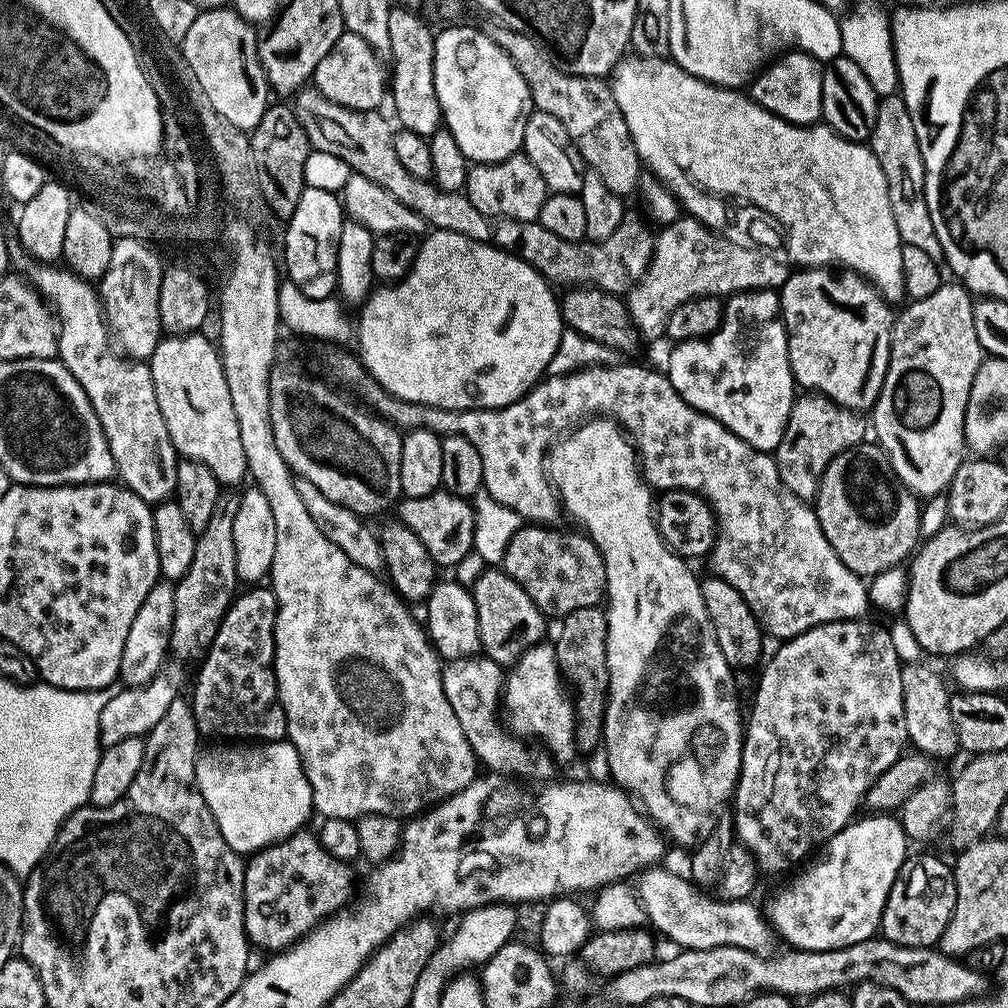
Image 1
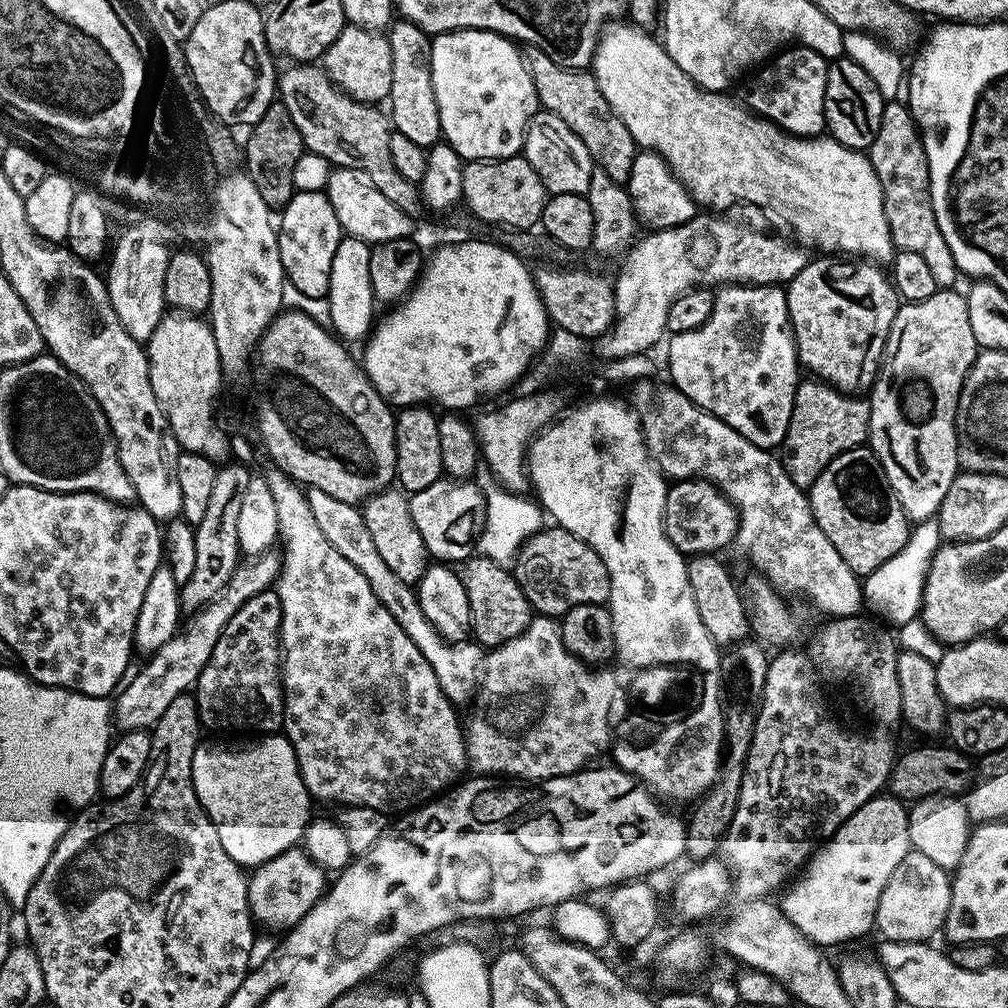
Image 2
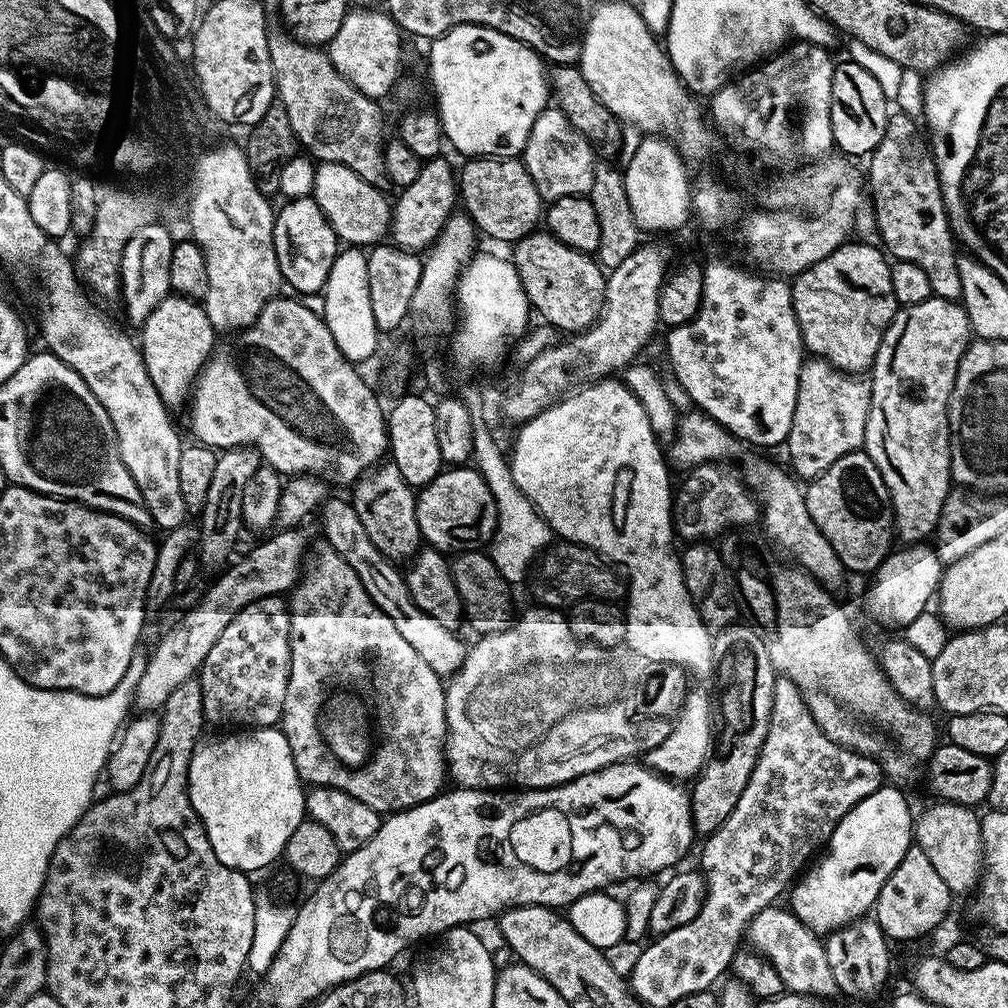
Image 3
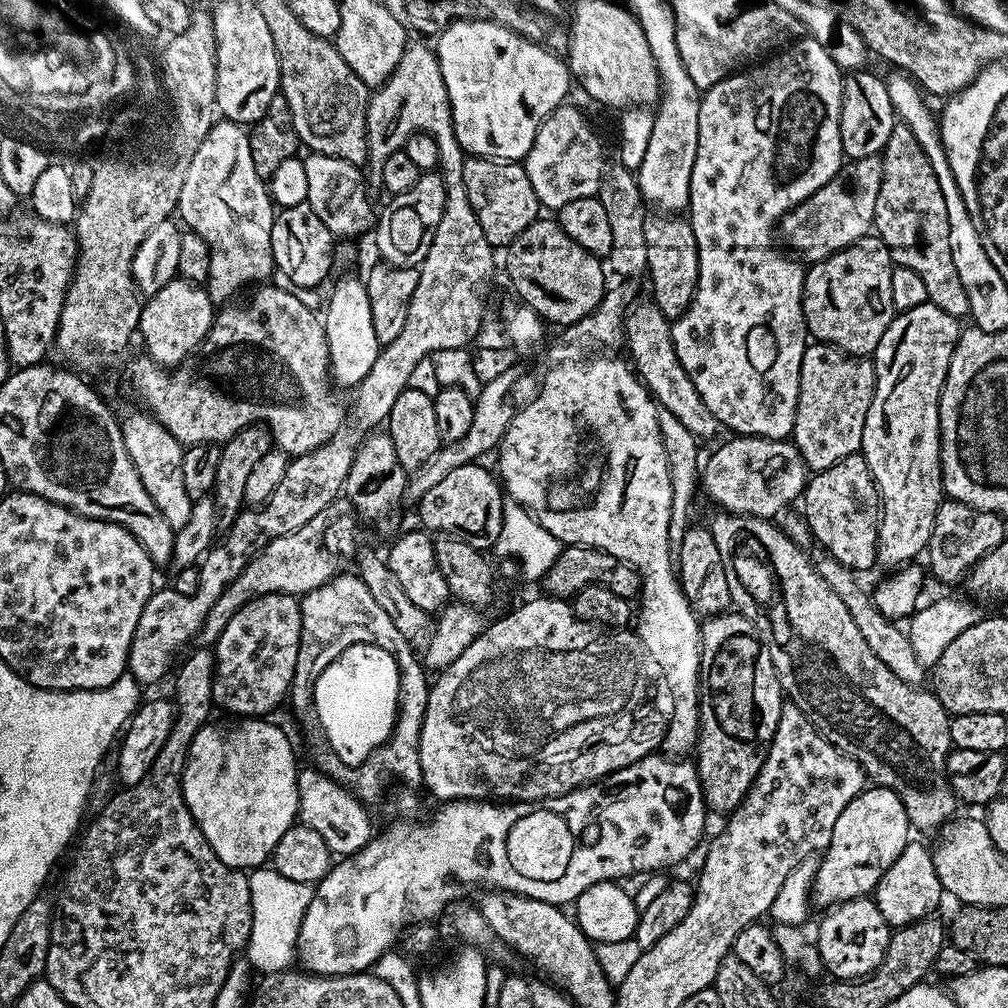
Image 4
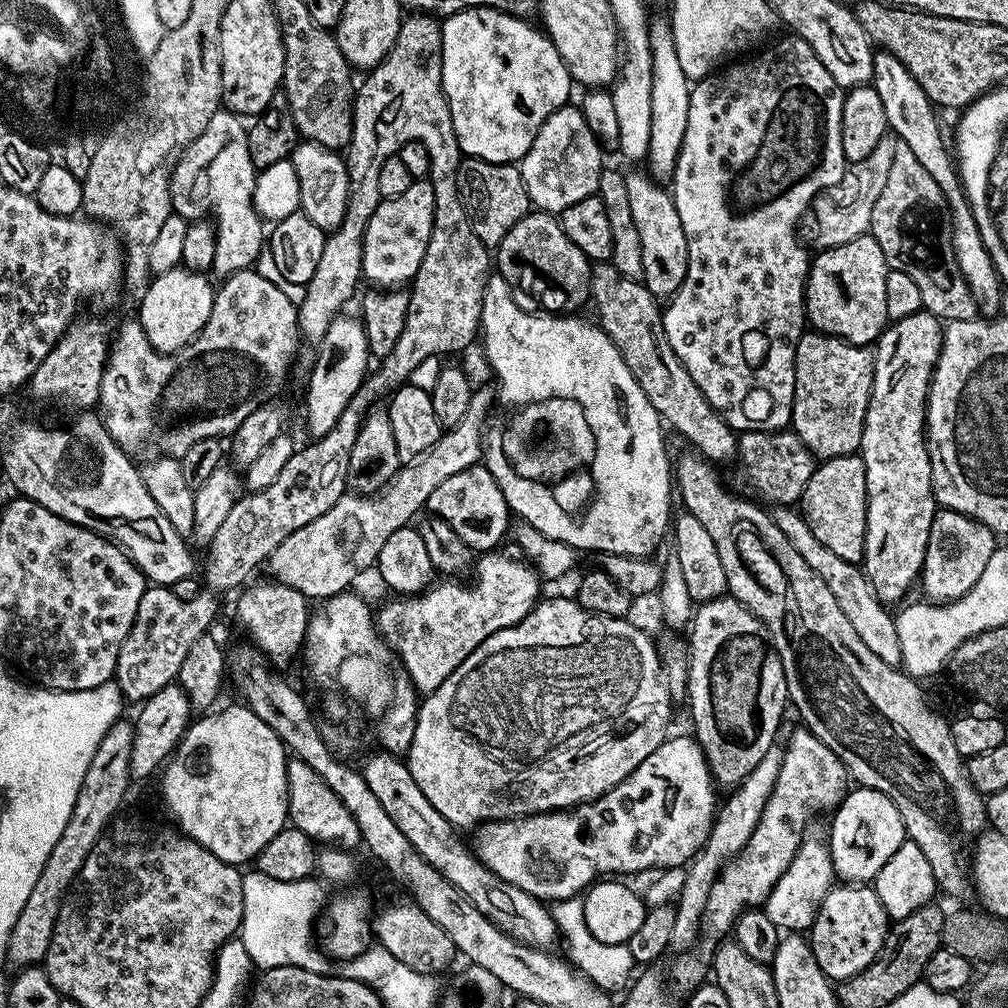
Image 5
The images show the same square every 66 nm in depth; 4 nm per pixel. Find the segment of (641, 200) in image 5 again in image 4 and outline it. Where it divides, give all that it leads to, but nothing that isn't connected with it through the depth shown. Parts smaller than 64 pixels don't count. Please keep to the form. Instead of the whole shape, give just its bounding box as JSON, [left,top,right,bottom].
[644,214,698,322]

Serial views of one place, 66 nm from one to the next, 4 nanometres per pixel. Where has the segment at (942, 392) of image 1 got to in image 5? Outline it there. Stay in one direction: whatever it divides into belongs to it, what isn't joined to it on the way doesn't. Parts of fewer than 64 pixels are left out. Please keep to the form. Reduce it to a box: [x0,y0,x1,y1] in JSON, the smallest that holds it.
[858,310,943,606]

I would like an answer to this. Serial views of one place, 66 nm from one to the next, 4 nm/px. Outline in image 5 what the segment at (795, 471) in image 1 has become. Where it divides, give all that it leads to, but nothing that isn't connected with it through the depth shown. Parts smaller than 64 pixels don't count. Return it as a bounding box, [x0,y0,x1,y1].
[790,330,876,461]

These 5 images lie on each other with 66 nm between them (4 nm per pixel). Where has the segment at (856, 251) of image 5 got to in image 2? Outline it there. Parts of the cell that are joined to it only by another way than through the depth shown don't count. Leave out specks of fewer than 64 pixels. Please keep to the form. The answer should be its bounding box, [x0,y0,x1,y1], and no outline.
[786,254,902,394]

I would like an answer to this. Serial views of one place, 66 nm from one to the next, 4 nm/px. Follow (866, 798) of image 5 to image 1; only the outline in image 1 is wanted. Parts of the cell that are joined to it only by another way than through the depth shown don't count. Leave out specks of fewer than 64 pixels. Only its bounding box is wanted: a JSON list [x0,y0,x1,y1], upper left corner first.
[766,814,910,952]

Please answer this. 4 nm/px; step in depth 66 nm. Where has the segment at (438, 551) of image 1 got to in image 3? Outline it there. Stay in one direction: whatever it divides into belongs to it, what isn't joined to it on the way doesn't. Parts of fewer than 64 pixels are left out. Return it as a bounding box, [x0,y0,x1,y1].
[416,466,496,554]

